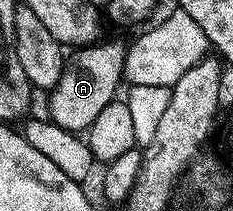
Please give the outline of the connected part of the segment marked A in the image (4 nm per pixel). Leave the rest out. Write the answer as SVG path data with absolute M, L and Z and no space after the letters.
M117 42L114 46L98 44L81 48L65 63L65 71L59 76L53 89L48 91L48 117L59 128L74 132L88 131L103 108L107 108L117 97L117 85L122 85L125 68L126 43Z

